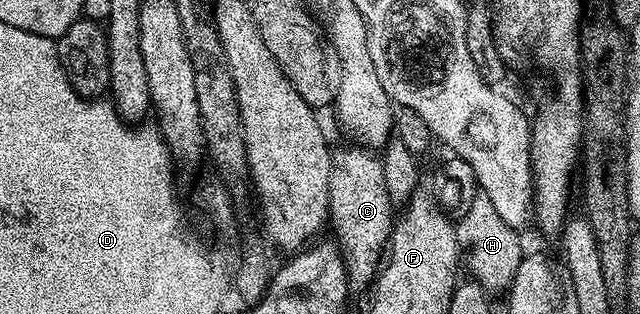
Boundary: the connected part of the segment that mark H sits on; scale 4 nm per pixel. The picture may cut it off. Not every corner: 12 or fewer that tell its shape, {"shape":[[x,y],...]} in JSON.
{"shape":[[475,194],[455,224],[471,276],[505,292],[524,258],[521,234]]}

